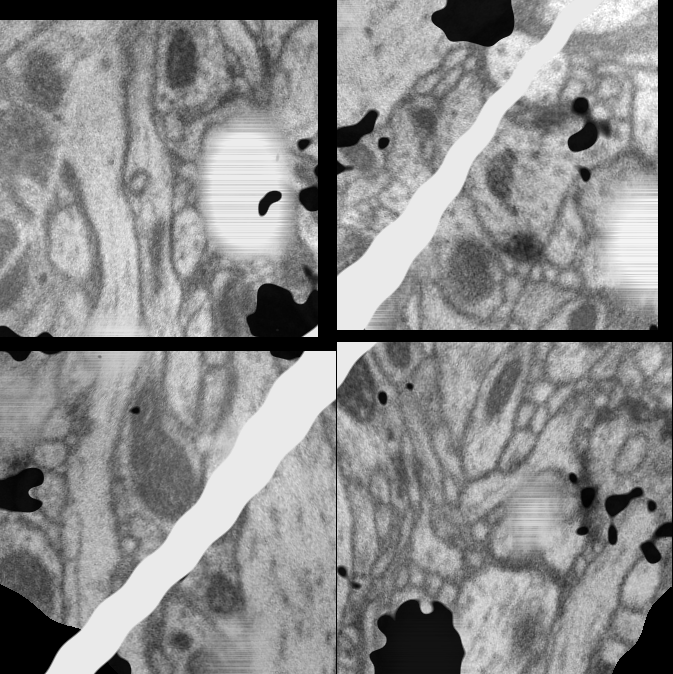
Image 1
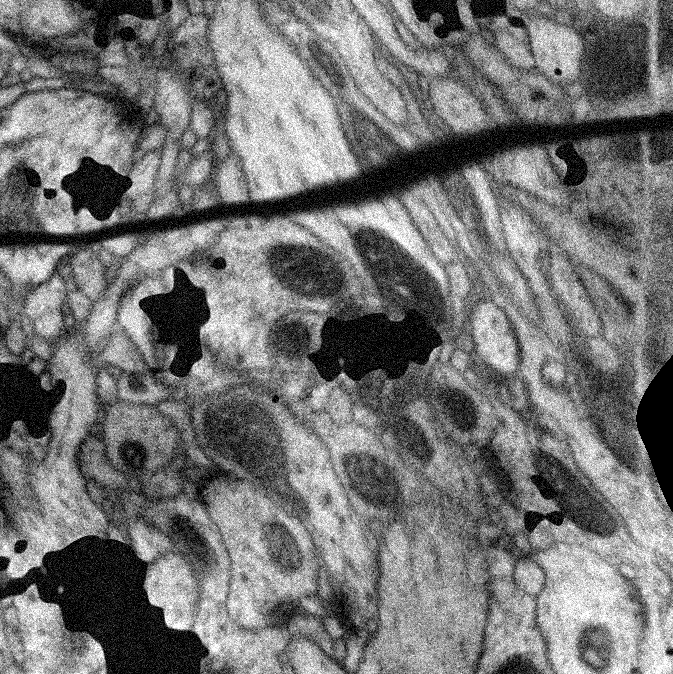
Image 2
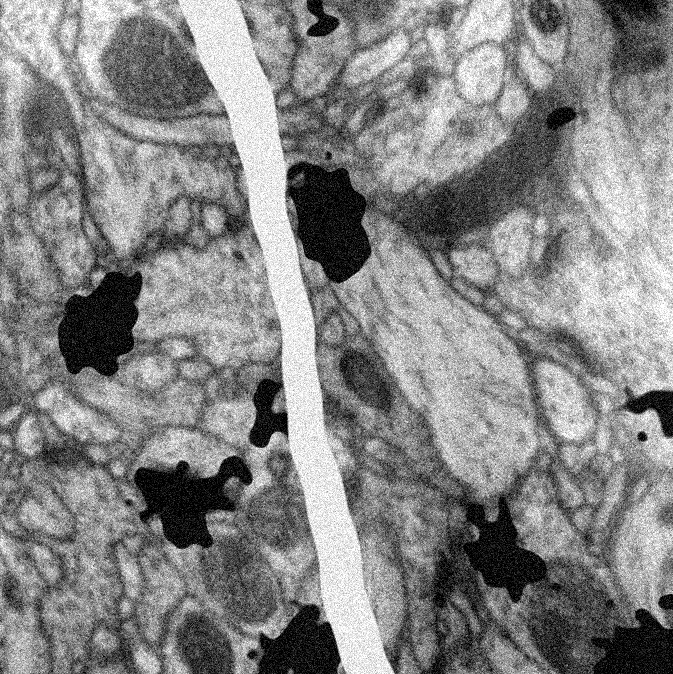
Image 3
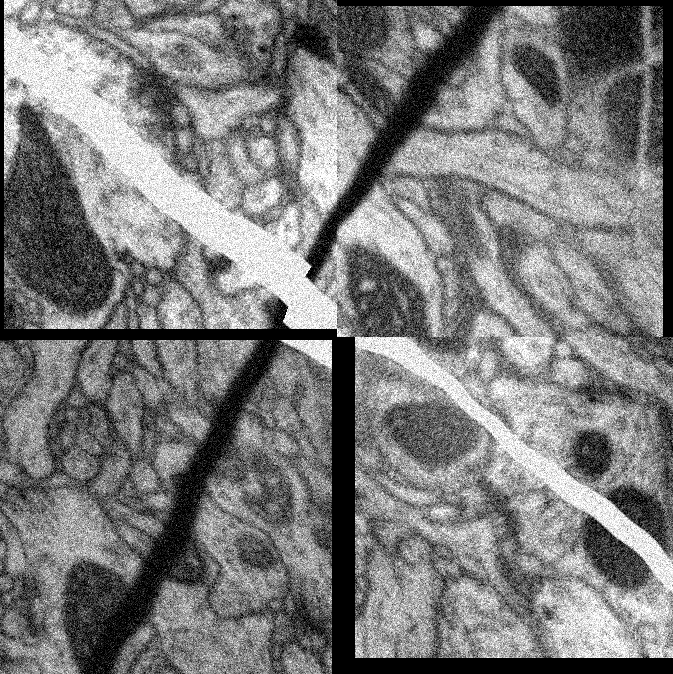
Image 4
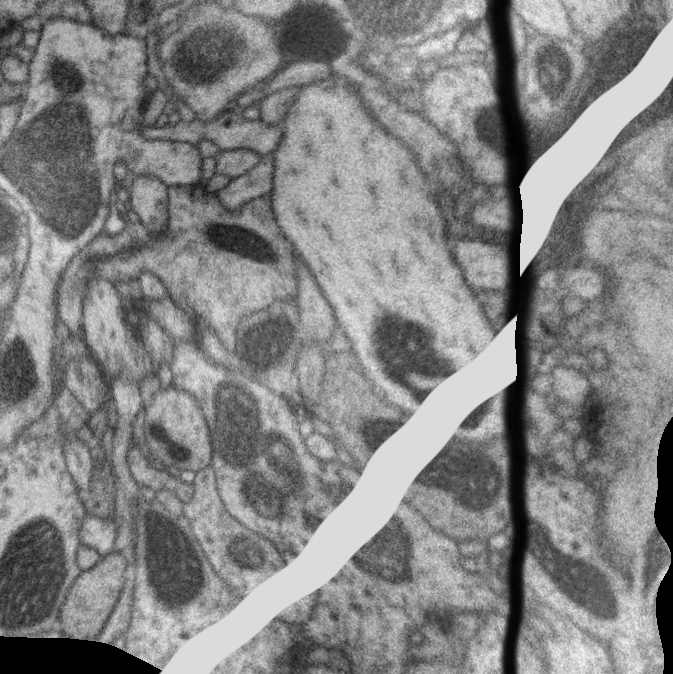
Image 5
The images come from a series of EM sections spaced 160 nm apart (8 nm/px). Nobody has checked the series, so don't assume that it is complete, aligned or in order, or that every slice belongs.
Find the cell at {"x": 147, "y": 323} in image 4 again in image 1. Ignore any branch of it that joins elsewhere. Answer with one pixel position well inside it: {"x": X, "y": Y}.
{"x": 503, "y": 539}

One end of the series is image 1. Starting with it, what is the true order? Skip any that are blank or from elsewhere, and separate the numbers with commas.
1, 2, 4, 5, 3

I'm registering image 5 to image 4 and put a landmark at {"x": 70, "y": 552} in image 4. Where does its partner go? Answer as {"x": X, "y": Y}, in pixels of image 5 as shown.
{"x": 29, "y": 506}

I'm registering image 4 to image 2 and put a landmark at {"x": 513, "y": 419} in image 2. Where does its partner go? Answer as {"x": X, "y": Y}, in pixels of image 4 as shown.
{"x": 555, "y": 406}

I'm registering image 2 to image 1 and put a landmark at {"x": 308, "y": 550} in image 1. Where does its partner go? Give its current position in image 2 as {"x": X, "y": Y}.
{"x": 289, "y": 157}

